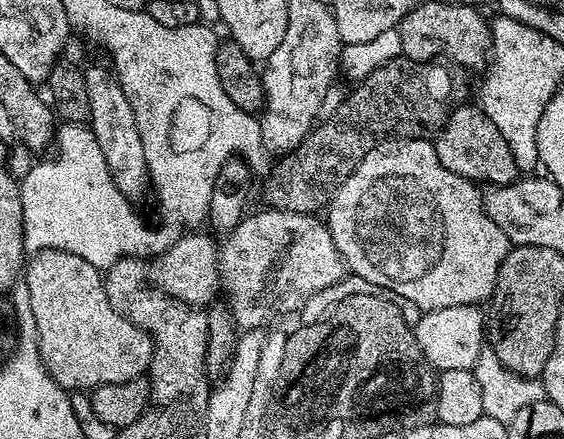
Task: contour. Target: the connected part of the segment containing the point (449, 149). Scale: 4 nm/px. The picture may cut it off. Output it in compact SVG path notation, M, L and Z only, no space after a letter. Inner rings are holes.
M462 102L449 113L444 126L432 141L432 146L439 154L439 162L451 170L451 174L459 174L463 178L480 182L485 186L511 184L518 179L515 158L511 158L511 146L499 134L499 126L487 118L480 107ZM482 180L482 181L481 181Z

